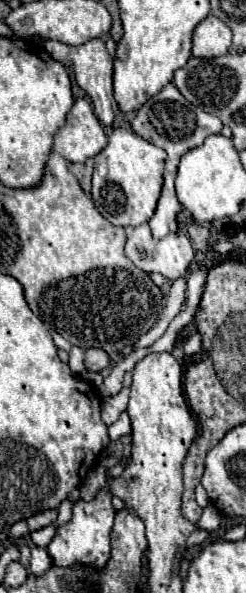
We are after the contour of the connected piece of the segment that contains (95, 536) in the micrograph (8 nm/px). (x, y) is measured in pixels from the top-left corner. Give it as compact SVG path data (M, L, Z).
M102 489L94 501L76 501L72 519L58 527L56 537L48 545L48 555L56 565L68 567L74 563L84 563L84 565L94 565L94 567L104 567L108 557L110 557L110 531L114 525L114 509L112 509L112 497L108 489Z

